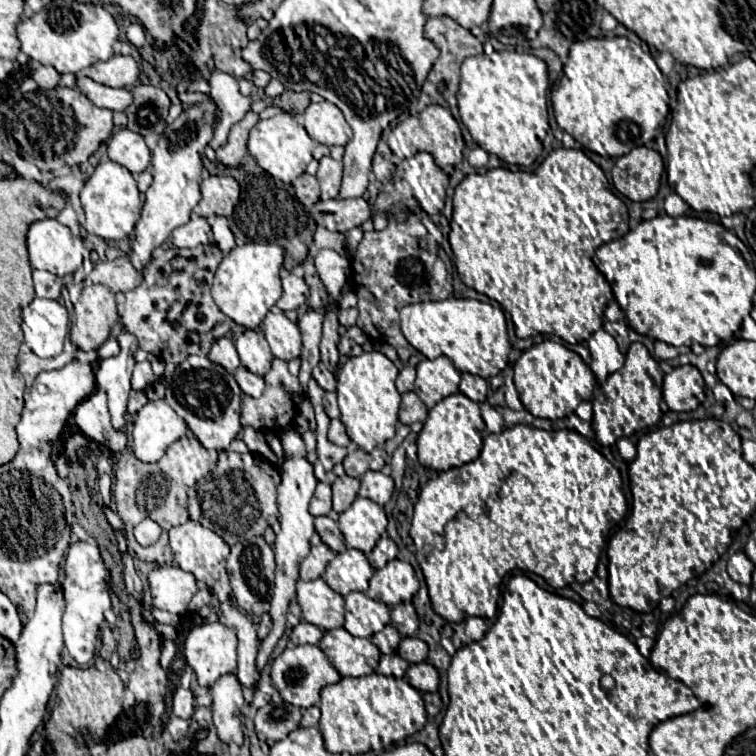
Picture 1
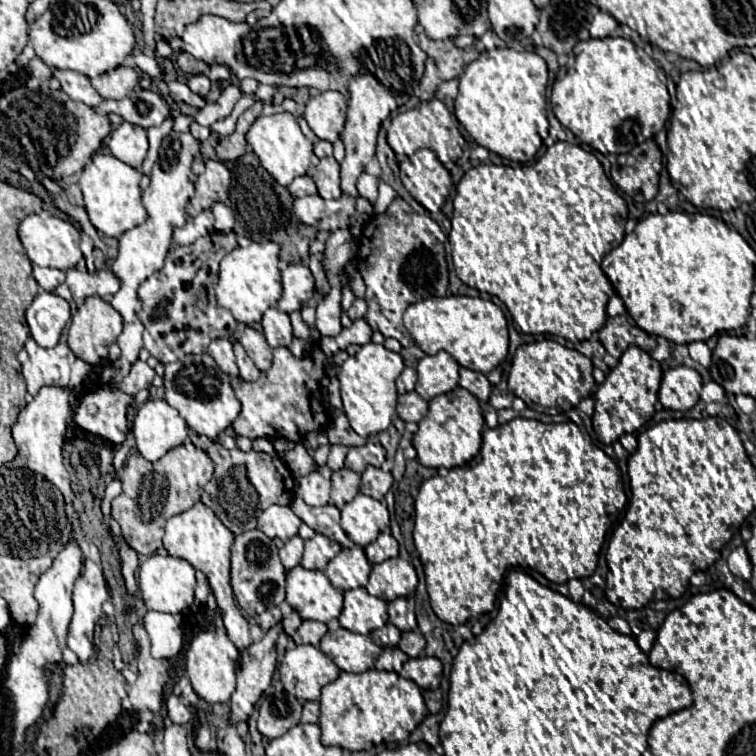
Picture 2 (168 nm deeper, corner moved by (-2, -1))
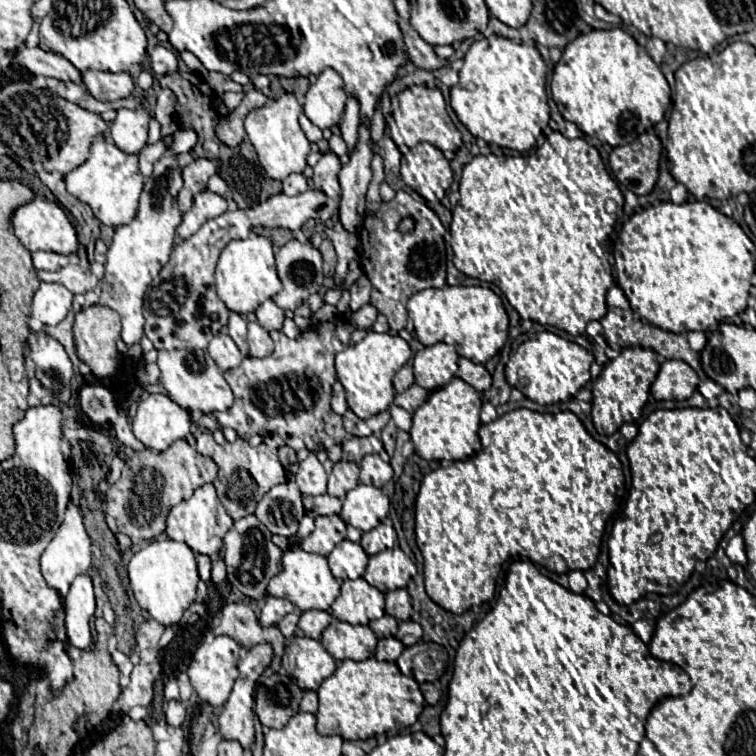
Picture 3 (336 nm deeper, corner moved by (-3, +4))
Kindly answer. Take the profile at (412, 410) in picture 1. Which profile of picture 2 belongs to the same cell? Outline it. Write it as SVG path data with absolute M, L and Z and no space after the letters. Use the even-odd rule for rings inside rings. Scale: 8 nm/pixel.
M416 391L398 395L396 413L398 413L398 417L402 421L414 421L414 423L418 423L428 413L428 401L422 399Z

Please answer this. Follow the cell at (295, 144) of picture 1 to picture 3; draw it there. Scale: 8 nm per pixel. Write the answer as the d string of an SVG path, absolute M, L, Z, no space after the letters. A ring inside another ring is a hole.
M283 94L279 100L271 102L269 106L251 110L245 118L245 130L249 134L251 144L255 146L255 152L259 156L259 162L267 176L273 180L285 180L293 172L303 172L307 166L307 154L311 148L311 142L305 138L297 116L301 114L301 104L293 94Z

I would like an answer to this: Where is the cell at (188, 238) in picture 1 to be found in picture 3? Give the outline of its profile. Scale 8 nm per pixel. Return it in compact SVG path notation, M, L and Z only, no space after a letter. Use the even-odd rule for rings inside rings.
M209 190L197 194L195 202L193 202L193 208L183 214L183 222L177 228L177 236L181 236L181 238L193 236L207 220L213 220L215 216L221 216L225 210L227 210L225 198L221 198L221 196L217 196Z

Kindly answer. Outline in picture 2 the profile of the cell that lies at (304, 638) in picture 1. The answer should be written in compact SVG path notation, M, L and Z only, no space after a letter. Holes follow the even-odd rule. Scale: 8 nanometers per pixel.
M302 621L302 625L294 633L294 641L296 643L310 643L310 645L318 647L318 643L326 631L328 631L326 625L320 621Z

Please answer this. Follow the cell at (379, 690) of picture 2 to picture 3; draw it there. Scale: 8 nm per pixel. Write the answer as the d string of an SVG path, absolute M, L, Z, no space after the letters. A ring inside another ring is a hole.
M367 658L361 662L343 660L337 666L335 674L323 680L323 684L319 686L317 732L323 736L341 736L343 740L365 740L377 734L385 734L389 730L401 730L413 726L423 708L425 700L419 683L411 676L403 676L395 662L379 662L375 658Z

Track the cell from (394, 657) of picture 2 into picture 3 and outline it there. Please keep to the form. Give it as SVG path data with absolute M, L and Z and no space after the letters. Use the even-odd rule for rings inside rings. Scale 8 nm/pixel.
M381 638L375 650L375 658L385 660L385 662L395 662L401 656L403 648L405 646L397 638Z

